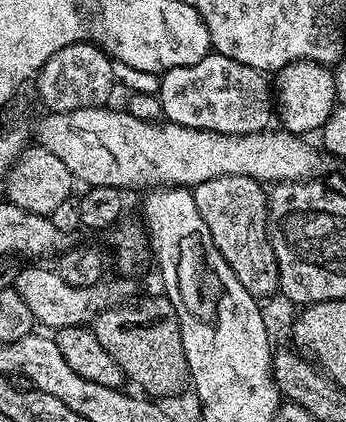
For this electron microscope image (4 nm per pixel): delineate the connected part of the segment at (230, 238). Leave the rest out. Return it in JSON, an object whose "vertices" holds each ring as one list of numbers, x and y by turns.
{"vertices":[[225,175,194,186,193,192,197,211,201,211,201,219,205,219,205,227,209,227,209,235,213,235,217,251,225,255,225,263,233,267,233,275,241,279,241,287,256,299,278,294,277,255,273,255,267,234,268,190,252,177]]}

